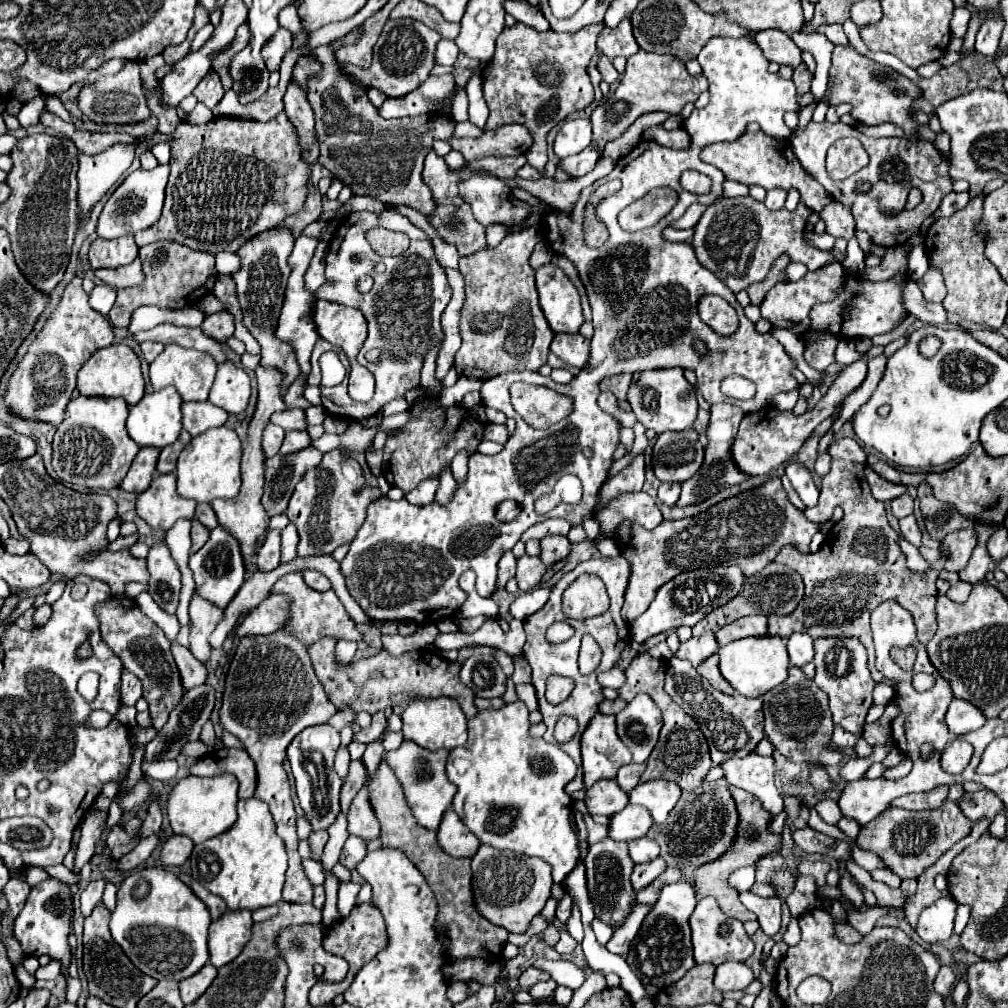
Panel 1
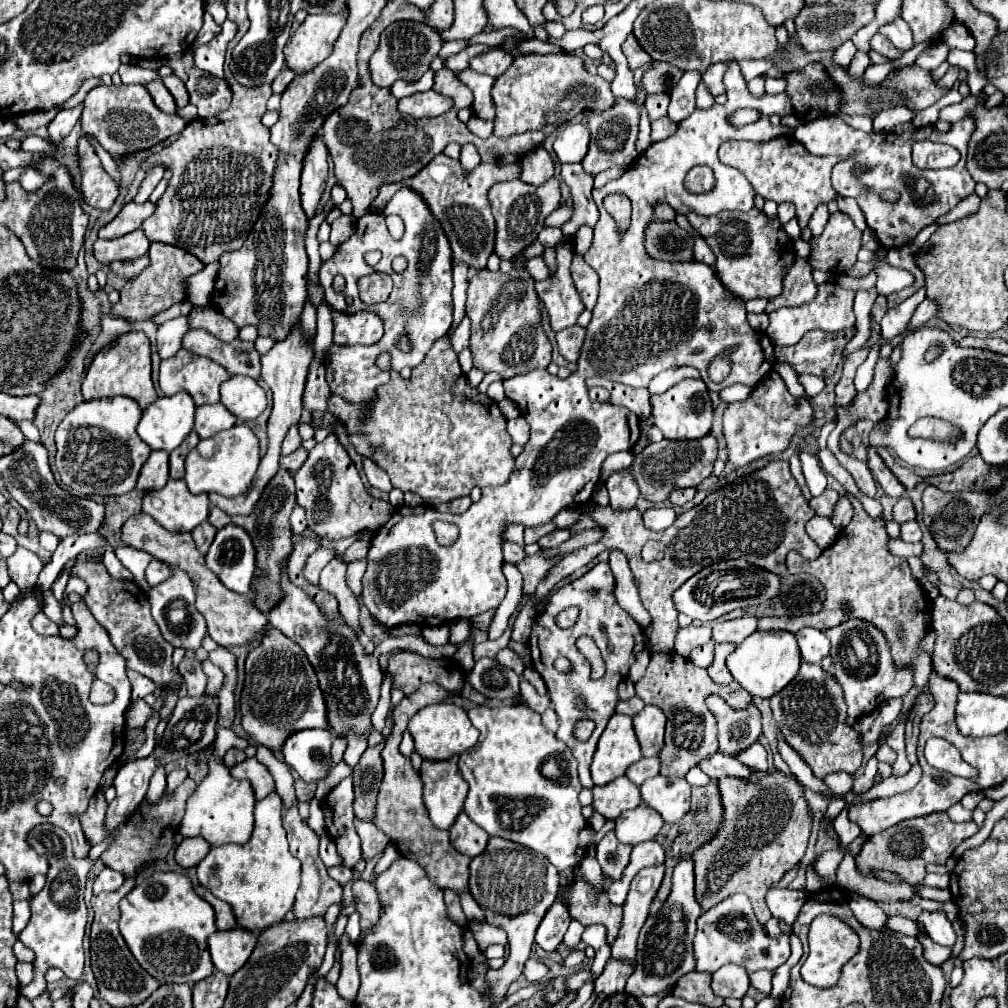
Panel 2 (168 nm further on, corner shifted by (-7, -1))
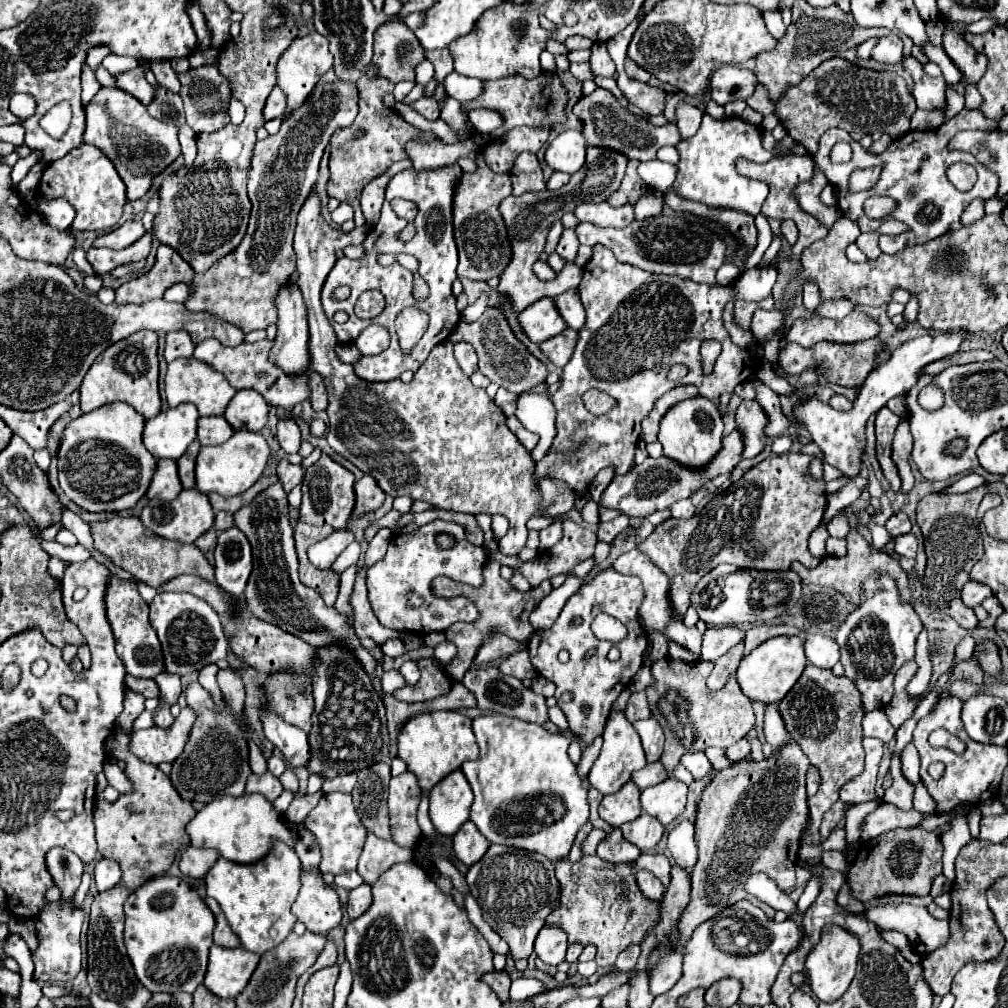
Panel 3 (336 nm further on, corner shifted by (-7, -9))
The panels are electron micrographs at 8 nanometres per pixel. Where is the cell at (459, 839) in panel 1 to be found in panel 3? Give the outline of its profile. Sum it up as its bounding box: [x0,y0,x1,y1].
[452,821,490,865]

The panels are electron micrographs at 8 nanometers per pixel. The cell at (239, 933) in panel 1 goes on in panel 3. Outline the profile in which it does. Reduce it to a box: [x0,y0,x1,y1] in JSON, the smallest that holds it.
[204,947,260,999]

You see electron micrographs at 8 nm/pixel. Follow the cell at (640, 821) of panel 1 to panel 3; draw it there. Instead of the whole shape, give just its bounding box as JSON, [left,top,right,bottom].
[622,813,664,851]

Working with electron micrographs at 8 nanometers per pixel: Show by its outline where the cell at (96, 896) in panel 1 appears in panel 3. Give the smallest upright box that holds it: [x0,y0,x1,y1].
[94,859,120,891]

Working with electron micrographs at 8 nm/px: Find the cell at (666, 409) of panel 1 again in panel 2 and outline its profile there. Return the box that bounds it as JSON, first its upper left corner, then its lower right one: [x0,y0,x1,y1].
[650,379,714,441]

